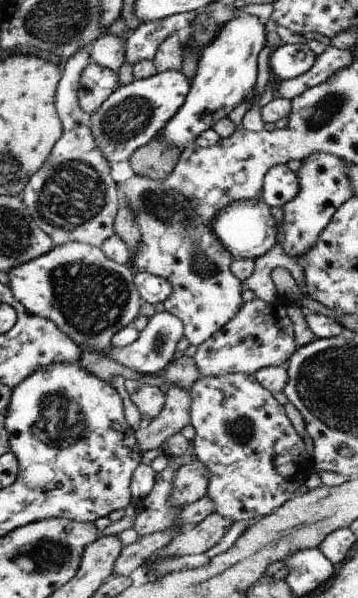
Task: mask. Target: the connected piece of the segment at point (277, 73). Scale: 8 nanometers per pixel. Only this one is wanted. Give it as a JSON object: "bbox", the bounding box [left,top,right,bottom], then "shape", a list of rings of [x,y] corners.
{"bbox":[269,44,316,80],"shape":[[[284,44],[272,52],[269,68],[277,80],[294,79],[308,72],[316,58],[307,44]]]}

